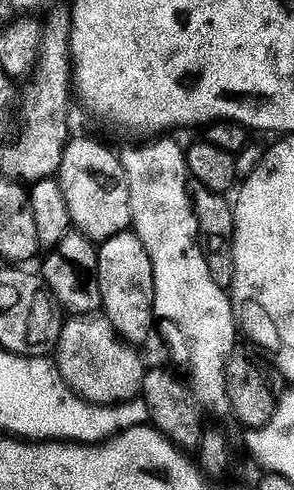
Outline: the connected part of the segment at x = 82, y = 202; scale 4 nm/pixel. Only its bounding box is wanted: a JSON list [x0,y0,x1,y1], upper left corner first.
[57,136,133,246]

